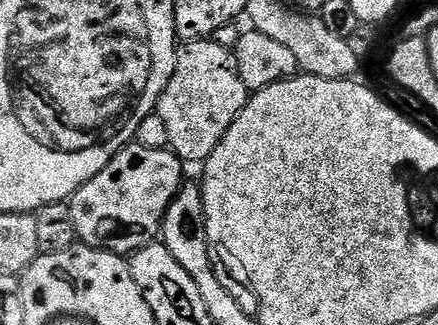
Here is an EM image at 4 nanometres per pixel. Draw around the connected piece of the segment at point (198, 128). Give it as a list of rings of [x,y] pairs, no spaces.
[[[212,40],[185,43],[177,51],[174,60],[174,71],[164,88],[164,92],[158,97],[156,112],[160,120],[164,120],[164,125],[168,128],[168,147],[173,150],[174,155],[181,158],[183,163],[198,162],[205,163],[212,152],[216,152],[216,144],[224,140],[228,128],[240,116],[240,112],[246,106],[248,91],[244,80],[240,80],[238,65],[233,53],[228,48],[220,48]]]

